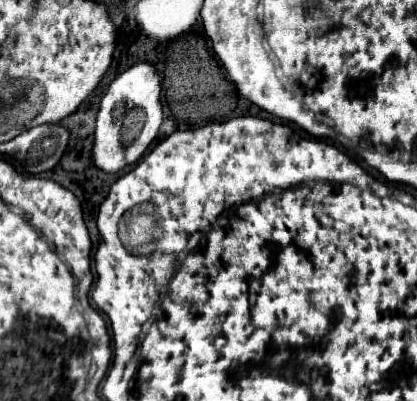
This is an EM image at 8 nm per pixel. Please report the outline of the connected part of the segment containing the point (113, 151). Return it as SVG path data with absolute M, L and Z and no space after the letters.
M137 62L111 82L107 94L101 98L95 126L93 160L97 168L115 174L143 156L163 124L161 92L161 74L153 62Z

